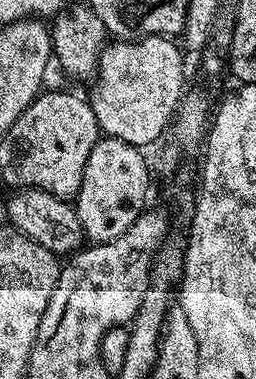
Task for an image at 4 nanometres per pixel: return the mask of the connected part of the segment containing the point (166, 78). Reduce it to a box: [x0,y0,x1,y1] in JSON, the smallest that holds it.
[90,36,186,149]

